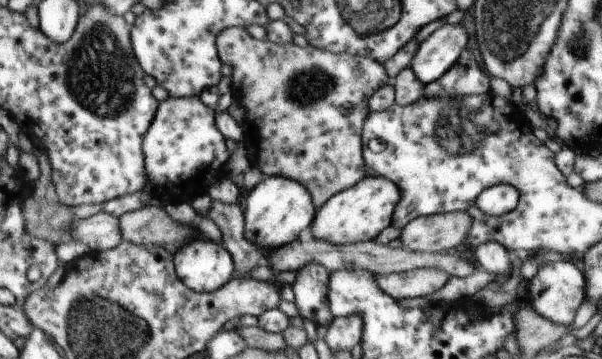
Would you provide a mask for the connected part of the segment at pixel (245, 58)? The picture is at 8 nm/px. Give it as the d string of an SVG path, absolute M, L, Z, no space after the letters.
M231 27L221 32L217 49L221 61L232 68L232 96L238 98L246 110L246 147L252 166L261 168L266 176L285 176L303 184L316 208L361 181L365 174L364 160L361 160L361 124L368 116L367 98L390 82L383 65L370 57L331 53L311 45L299 48L293 43L257 40L245 27Z

